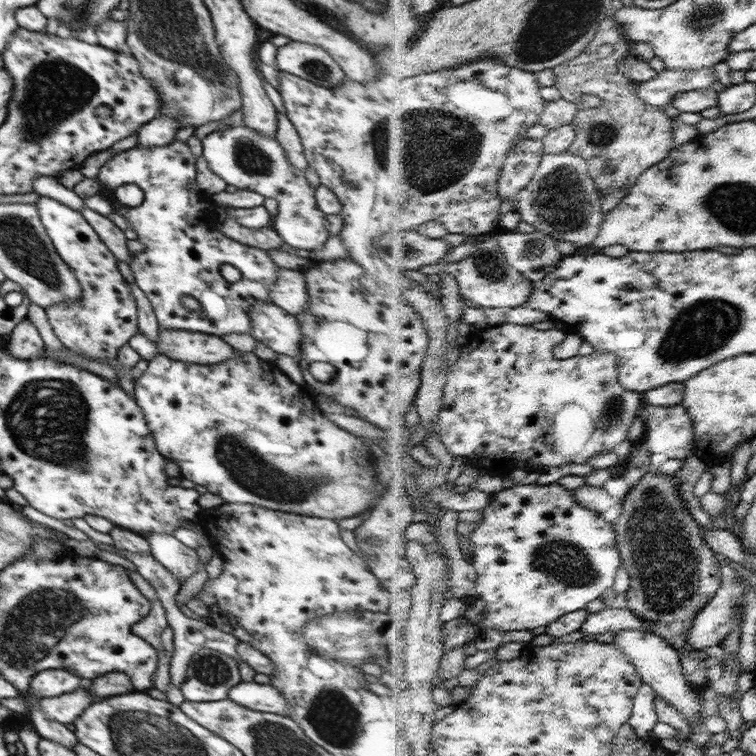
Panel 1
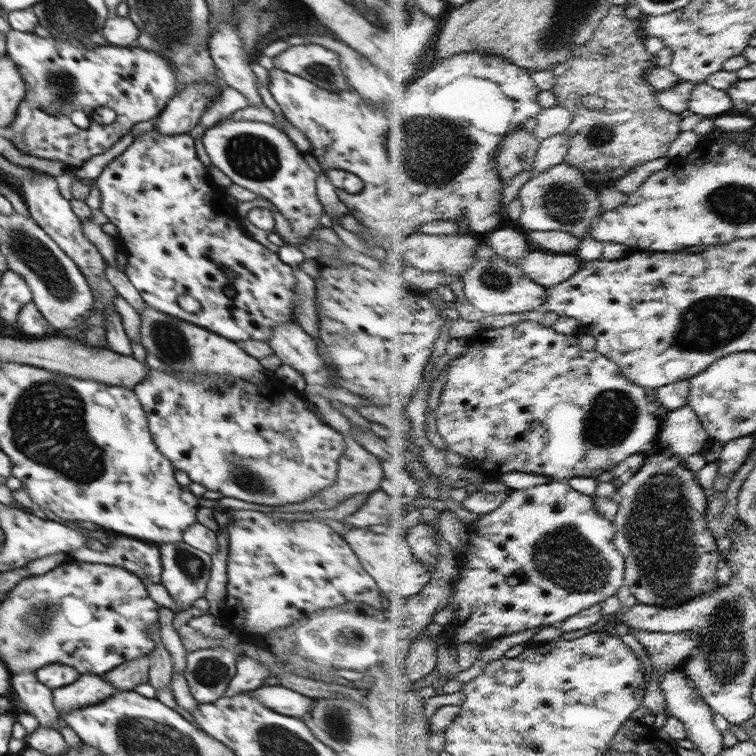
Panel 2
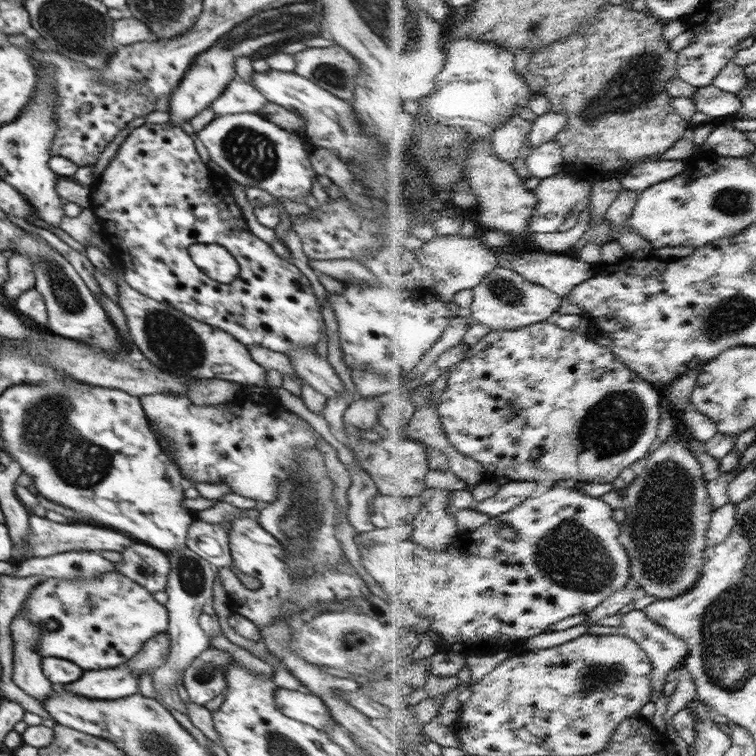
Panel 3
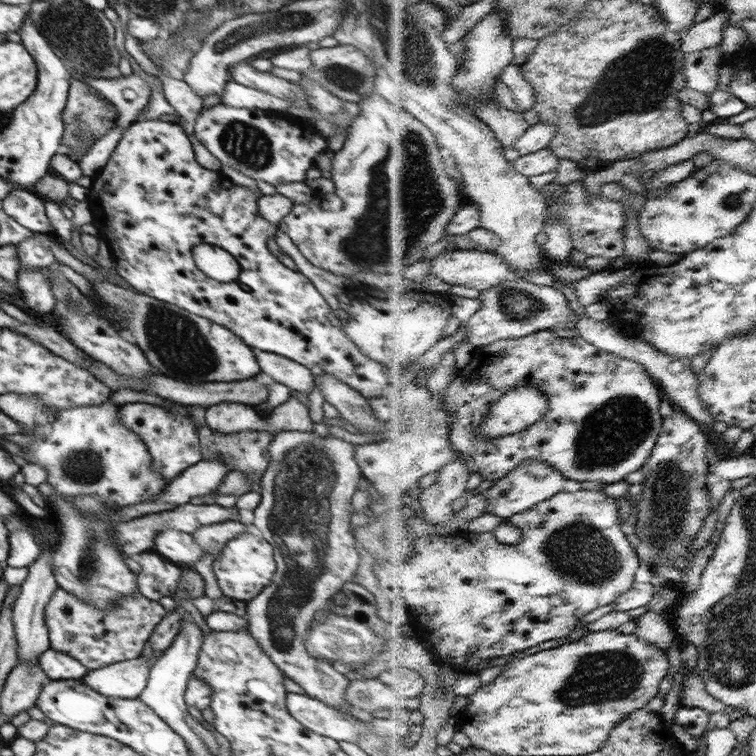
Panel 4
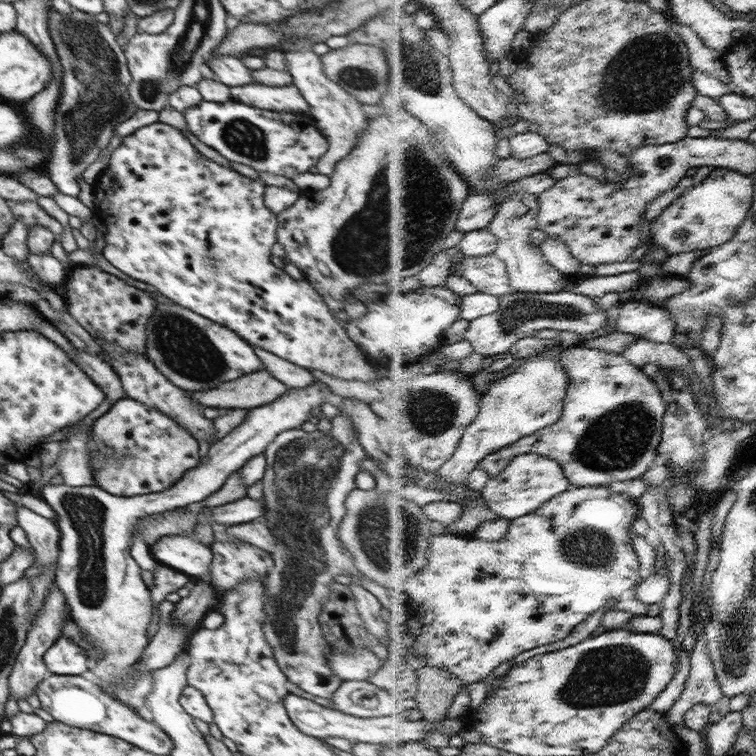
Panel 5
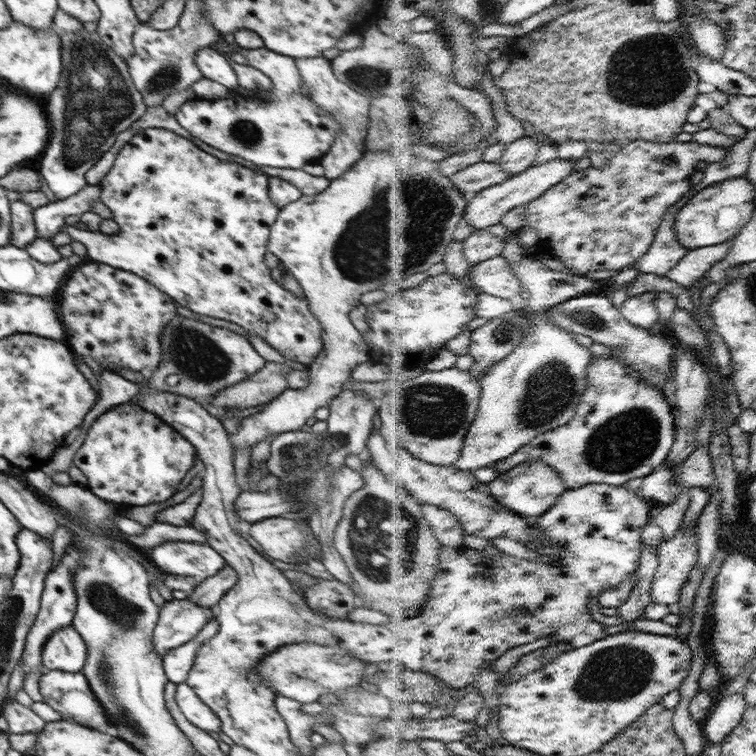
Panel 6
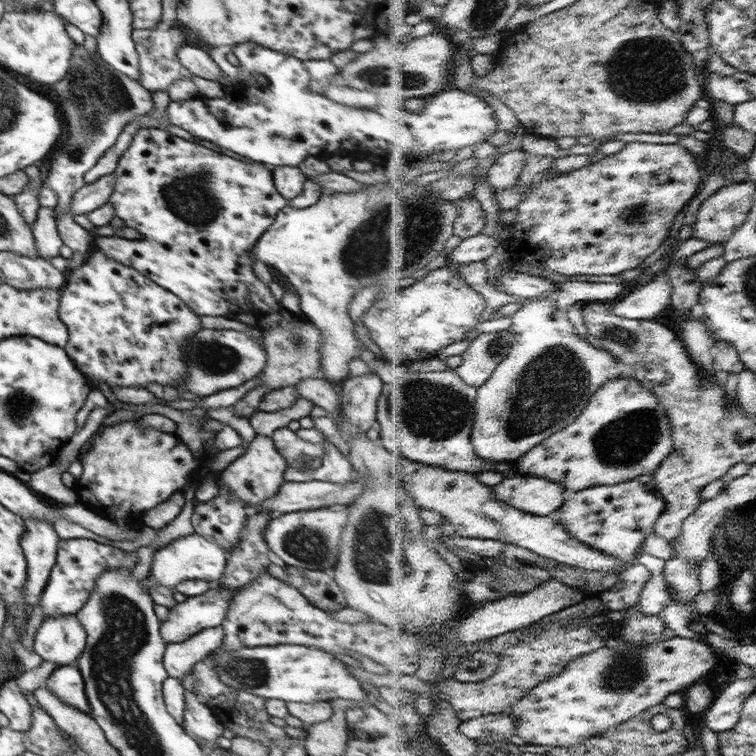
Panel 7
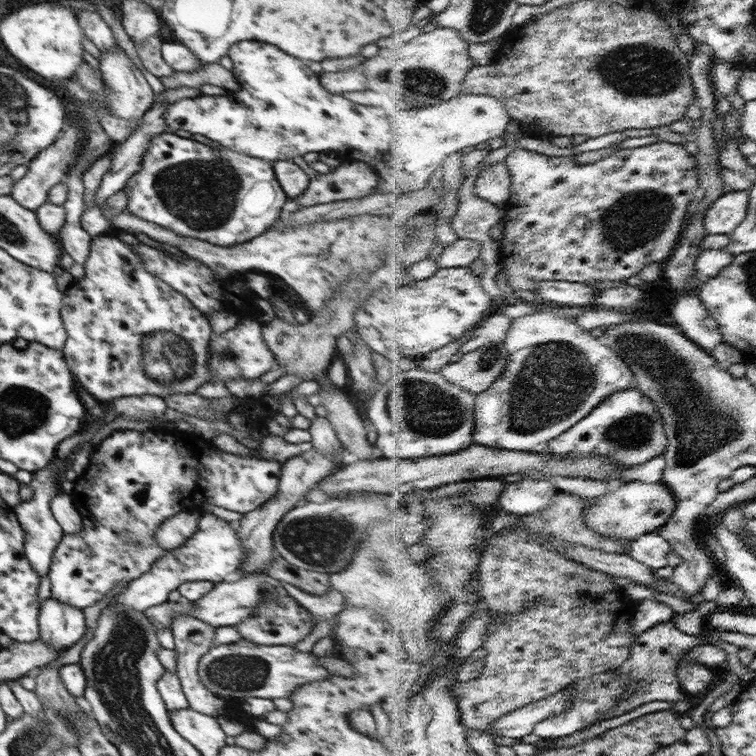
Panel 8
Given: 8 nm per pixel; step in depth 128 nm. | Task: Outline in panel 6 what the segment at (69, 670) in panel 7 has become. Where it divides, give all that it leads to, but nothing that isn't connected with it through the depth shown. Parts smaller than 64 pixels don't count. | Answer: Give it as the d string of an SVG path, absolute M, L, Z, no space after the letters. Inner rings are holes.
M48 670L47 673L40 677L39 684L44 703L60 713L62 719L102 733L113 733L112 726L110 726L110 722L106 718L106 712L104 712L102 704L96 700L92 690L90 690L88 679L84 676L84 673Z

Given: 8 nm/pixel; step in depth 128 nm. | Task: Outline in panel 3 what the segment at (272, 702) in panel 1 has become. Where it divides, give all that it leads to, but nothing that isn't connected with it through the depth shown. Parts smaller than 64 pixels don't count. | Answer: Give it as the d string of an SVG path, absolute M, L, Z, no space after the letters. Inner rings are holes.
M278 688L274 694L279 710L291 720L302 722L316 730L326 732L334 724L332 714L323 701L310 693Z

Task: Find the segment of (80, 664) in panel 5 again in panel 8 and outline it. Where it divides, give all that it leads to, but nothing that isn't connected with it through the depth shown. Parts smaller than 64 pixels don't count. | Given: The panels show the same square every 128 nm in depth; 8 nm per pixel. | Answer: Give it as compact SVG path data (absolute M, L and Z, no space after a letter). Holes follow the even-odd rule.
M50 597L39 607L40 640L66 651L86 634L84 611Z

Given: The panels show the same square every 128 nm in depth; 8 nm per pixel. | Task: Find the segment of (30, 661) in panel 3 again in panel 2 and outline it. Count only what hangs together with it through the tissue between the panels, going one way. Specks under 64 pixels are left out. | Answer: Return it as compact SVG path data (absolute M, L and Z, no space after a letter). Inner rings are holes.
M34 670L11 675L14 695L26 705L26 713L34 716L41 728L58 730L59 713L54 709L53 689L38 681Z

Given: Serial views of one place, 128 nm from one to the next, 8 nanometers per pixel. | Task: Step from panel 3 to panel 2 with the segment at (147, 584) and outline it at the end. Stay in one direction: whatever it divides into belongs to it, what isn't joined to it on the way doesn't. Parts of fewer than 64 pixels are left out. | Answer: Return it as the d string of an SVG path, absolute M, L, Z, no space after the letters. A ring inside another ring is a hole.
M110 532L111 541L105 551L94 551L87 546L71 550L68 555L75 560L88 563L103 563L121 566L142 580L161 582L161 556L156 544L119 533Z

